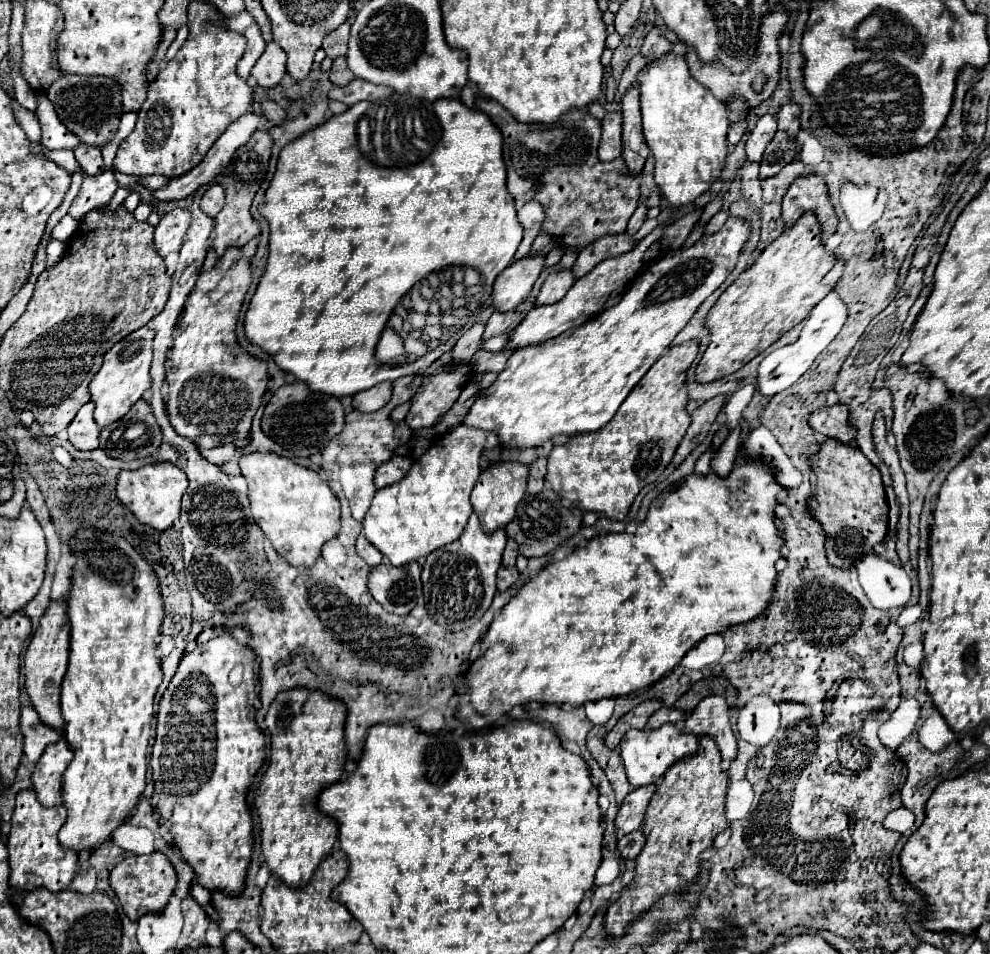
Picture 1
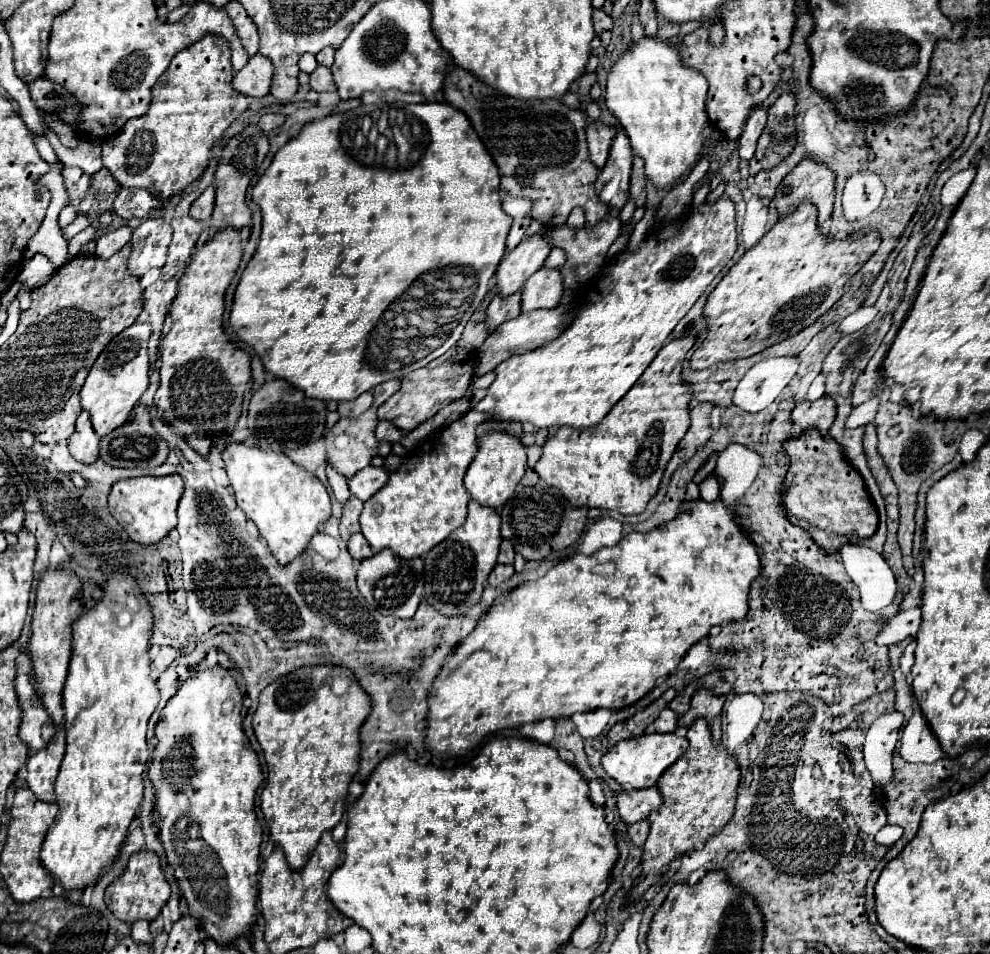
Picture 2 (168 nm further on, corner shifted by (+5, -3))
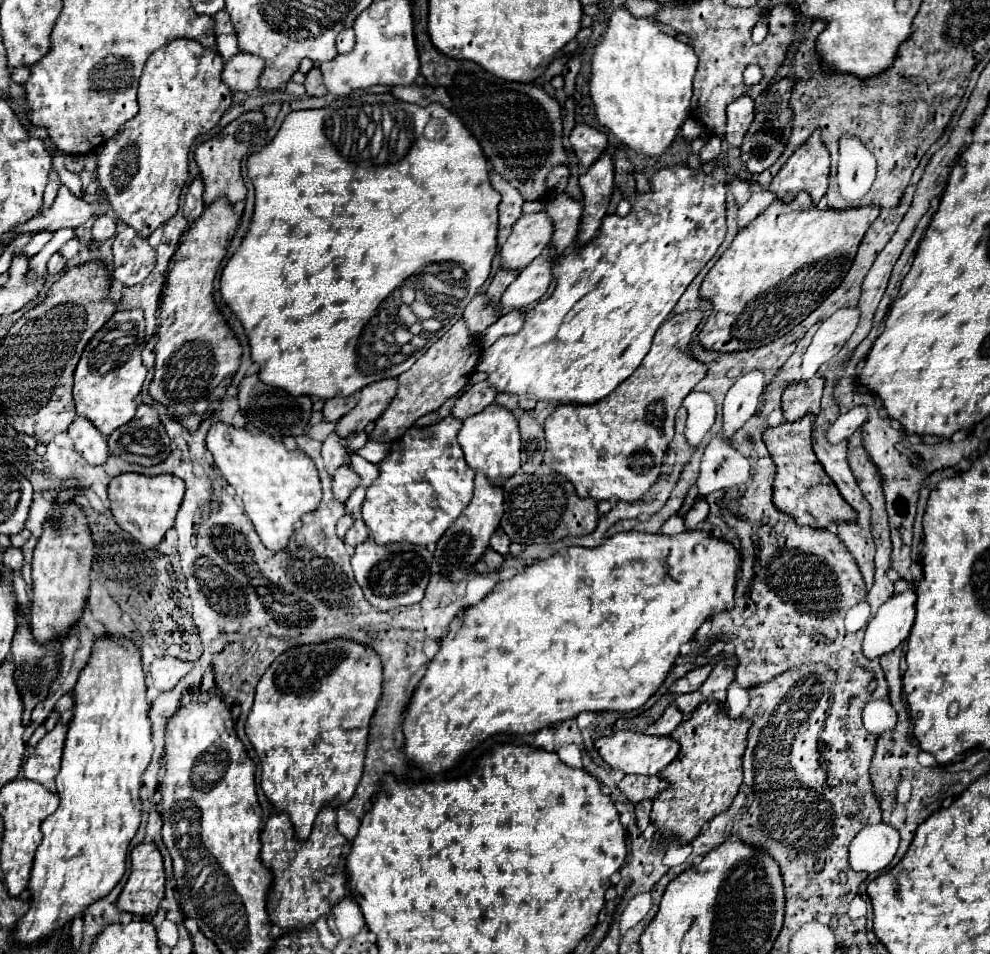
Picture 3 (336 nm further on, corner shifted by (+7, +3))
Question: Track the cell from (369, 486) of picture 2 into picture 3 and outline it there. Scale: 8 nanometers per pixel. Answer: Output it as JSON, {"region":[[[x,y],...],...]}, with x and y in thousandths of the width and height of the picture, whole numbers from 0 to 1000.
{"region":[[[344,488],[338,497],[336,497],[336,522],[342,526],[351,526],[353,518],[363,509],[365,501],[359,497],[357,491]]]}

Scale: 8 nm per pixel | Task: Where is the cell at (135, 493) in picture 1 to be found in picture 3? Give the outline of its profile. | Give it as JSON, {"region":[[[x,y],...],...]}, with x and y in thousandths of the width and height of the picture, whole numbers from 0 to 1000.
{"region":[[[120,497],[110,505],[110,532],[116,541],[116,547],[126,558],[130,558],[146,574],[157,574],[165,566],[167,558],[175,551],[179,535],[185,524],[185,518],[187,518],[187,505],[175,497],[163,497],[163,499],[155,499],[155,501],[144,499],[144,497]]]}

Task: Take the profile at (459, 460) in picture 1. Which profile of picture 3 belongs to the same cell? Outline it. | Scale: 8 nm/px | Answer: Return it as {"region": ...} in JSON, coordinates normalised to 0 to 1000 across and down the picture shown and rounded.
{"region":[[[449,436],[445,442],[427,449],[413,449],[403,463],[403,472],[395,472],[383,486],[383,501],[371,512],[365,537],[367,545],[373,553],[373,560],[379,568],[415,568],[431,572],[441,568],[449,556],[460,547],[460,543],[470,535],[478,520],[478,499],[480,495],[472,488],[468,480],[468,472],[462,463],[462,453],[466,449],[466,440],[460,436]]]}

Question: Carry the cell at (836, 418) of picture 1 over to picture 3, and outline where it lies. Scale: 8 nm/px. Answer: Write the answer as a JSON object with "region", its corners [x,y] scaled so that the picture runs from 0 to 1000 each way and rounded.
{"region":[[[823,392],[817,398],[805,398],[799,400],[789,417],[789,430],[795,442],[803,442],[811,438],[813,434],[825,434],[827,421],[831,413],[833,396],[829,392]]]}

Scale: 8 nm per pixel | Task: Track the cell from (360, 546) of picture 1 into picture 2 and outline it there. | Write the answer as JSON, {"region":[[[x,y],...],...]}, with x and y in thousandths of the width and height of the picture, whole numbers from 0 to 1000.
{"region":[[[357,560],[351,568],[351,574],[359,587],[371,587],[373,583],[377,583],[375,572],[371,570],[371,566],[365,560]]]}

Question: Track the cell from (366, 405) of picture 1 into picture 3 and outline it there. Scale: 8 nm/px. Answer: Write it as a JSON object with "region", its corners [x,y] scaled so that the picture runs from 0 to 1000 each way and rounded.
{"region":[[[359,415],[328,419],[328,426],[326,426],[326,440],[328,440],[328,442],[340,442],[340,440],[346,438],[346,434],[351,434],[359,423],[361,423],[361,417],[359,417]]]}

